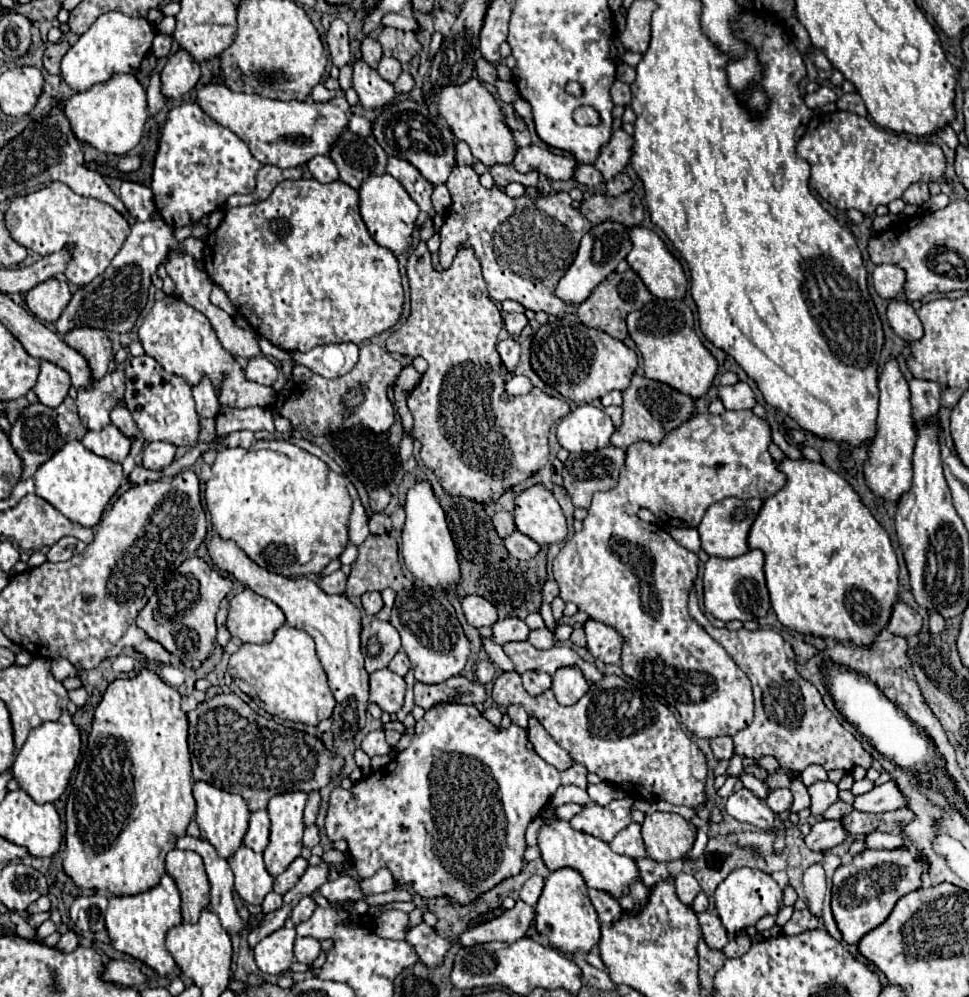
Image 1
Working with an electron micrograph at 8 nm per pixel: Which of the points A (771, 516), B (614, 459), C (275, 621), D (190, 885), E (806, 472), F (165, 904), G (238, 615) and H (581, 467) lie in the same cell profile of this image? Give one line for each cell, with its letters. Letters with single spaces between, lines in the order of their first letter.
A E
B H
C G
D
F

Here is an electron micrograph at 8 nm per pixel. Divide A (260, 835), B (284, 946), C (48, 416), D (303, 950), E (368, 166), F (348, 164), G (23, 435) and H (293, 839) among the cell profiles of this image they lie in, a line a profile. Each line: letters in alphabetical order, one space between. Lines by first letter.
A
B
C G
D
E F
H

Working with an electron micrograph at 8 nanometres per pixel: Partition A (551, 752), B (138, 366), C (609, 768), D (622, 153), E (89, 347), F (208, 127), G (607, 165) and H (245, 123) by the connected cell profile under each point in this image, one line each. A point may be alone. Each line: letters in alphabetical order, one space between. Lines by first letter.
A
B
C
D G
E
F
H

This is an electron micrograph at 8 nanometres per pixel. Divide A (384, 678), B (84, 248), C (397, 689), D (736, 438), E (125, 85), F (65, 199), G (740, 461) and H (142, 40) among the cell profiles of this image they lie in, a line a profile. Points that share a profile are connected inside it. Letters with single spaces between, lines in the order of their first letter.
A C
B F
D G
E
H

